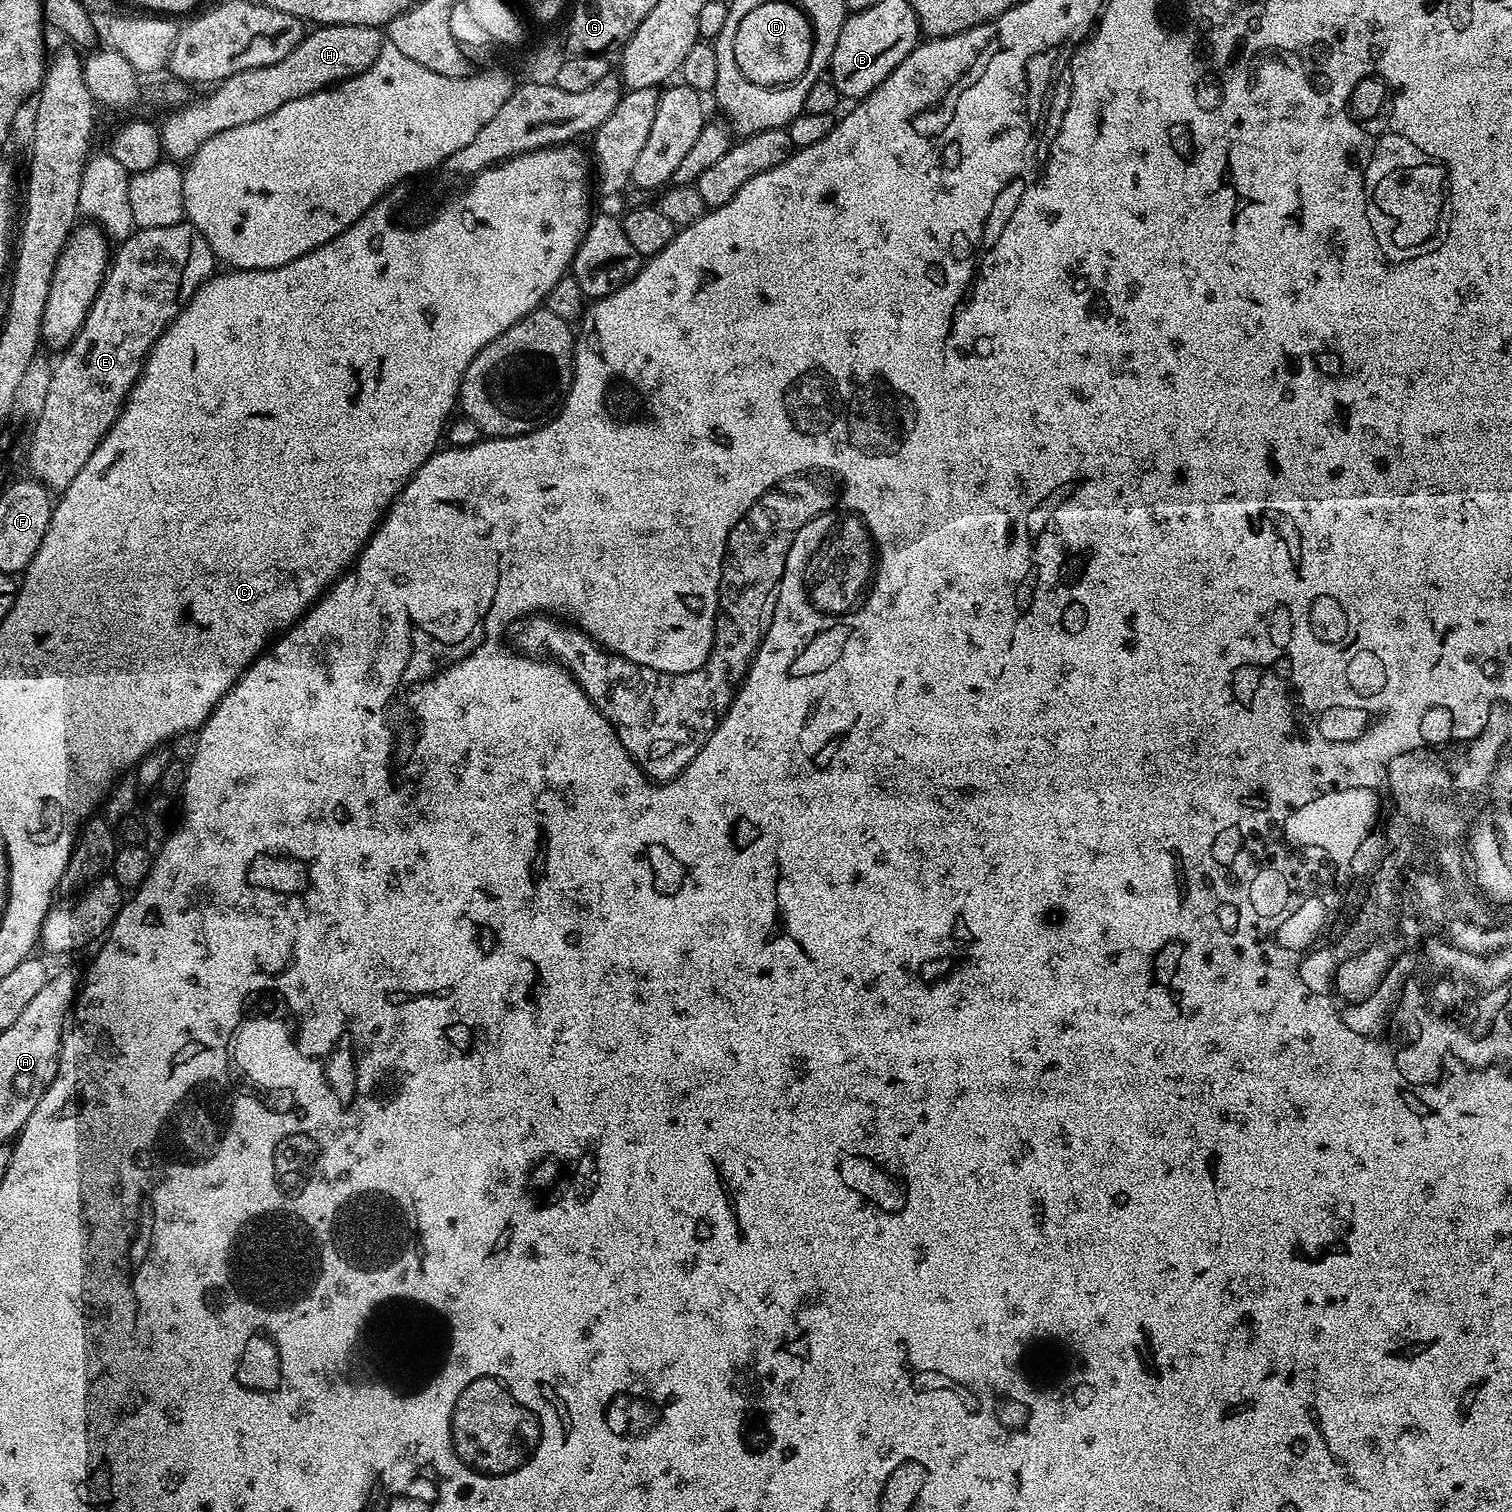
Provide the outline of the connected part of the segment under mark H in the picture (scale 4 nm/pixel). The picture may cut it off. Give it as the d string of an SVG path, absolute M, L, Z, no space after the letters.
M316 26L311 29L282 58L282 62L274 62L274 66L262 66L254 70L242 70L242 74L234 74L221 80L205 100L185 103L172 110L159 125L160 141L164 147L164 156L172 162L184 162L214 134L222 130L230 130L230 126L246 126L246 122L258 122L258 118L266 118L266 114L274 114L286 102L294 102L294 98L309 96L330 88L334 84L349 80L352 76L362 74L376 61L382 47L381 29L370 26Z

